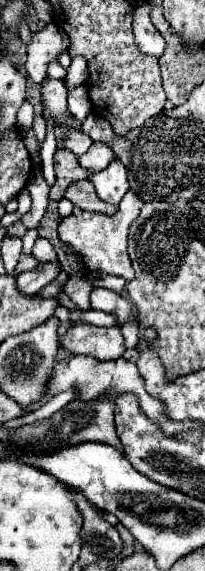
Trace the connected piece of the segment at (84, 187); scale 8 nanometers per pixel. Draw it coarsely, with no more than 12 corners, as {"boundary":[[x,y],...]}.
{"boundary":[[88,179],[72,183],[64,197],[84,211],[114,215],[118,205],[96,197]]}

